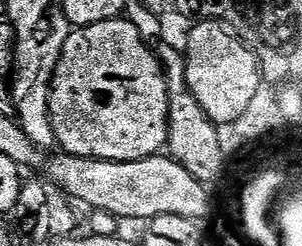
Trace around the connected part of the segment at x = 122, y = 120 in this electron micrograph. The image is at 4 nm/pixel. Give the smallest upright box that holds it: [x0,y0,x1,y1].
[49,18,169,161]

